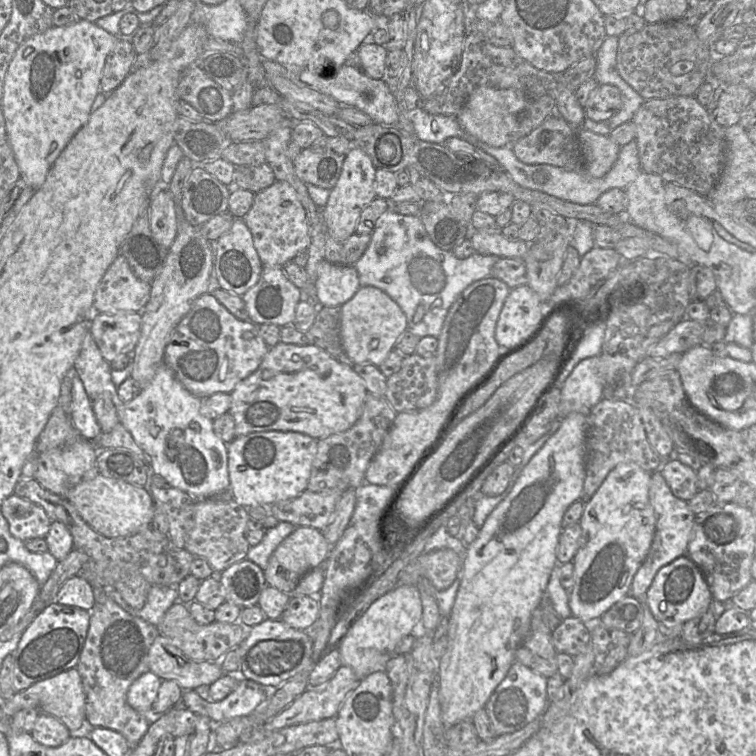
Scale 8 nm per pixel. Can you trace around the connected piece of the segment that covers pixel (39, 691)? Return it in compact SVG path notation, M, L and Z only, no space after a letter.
M71 668L51 678L41 680L26 690L17 692L6 700L2 713L7 718L12 718L21 710L35 708L59 719L71 732L71 736L78 737L88 735L90 729L86 724L85 703L81 676L77 668Z

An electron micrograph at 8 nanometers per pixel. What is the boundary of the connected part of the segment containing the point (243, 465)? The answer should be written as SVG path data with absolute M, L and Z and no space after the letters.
M262 431L236 437L228 444L230 493L239 505L270 505L298 497L308 488L318 440L294 431Z

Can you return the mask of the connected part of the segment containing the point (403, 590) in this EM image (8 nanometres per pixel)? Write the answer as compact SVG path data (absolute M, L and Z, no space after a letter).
M414 585L395 587L375 600L349 627L337 648L342 664L349 666L359 679L378 671L386 671L388 661L394 656L398 643L422 620L422 601Z

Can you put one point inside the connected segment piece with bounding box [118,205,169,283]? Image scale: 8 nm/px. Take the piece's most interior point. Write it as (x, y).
(145, 256)

